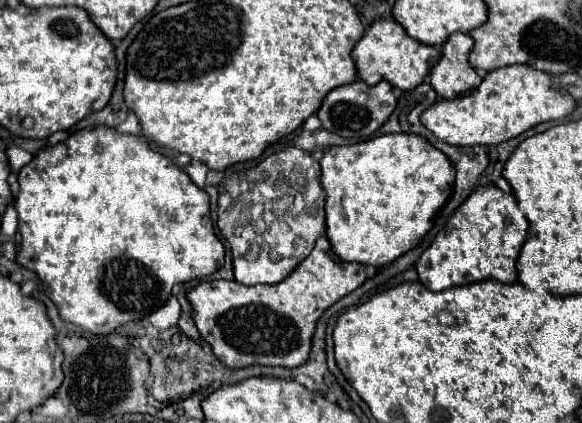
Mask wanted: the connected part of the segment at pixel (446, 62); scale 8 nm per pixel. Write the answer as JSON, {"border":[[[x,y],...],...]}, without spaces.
{"border":[[[453,33],[441,45],[441,59],[435,67],[431,67],[431,87],[443,99],[455,99],[479,87],[481,77],[469,65],[467,55],[473,47],[473,39],[465,33]]]}

